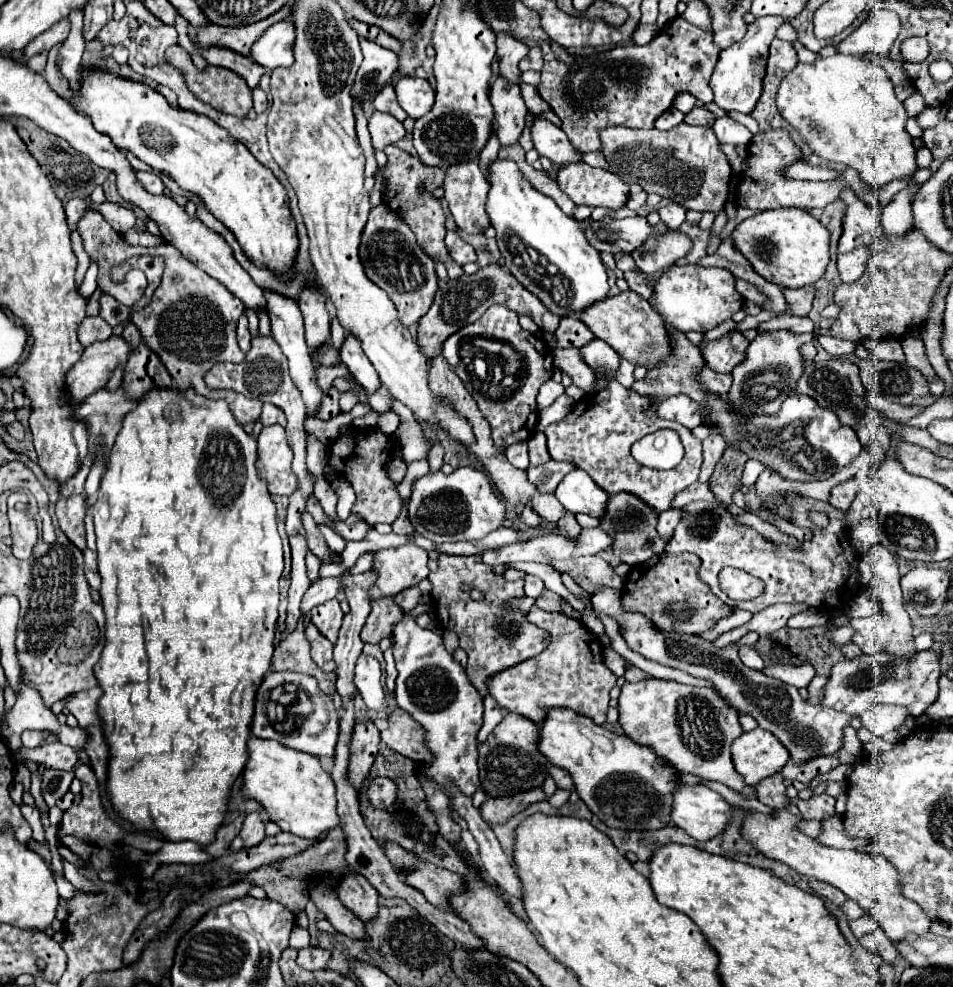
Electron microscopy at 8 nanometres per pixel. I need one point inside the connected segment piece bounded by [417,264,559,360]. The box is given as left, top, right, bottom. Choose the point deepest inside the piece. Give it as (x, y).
(461, 301)

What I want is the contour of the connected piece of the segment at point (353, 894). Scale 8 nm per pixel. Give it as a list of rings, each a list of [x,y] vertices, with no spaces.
[[[345,872],[345,878],[337,882],[337,894],[341,902],[355,912],[363,922],[371,920],[373,914],[377,914],[377,890],[357,872]]]

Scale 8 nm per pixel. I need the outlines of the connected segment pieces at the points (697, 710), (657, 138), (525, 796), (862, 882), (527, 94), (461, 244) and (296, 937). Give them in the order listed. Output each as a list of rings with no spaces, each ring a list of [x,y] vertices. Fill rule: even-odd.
[[[653,676],[639,682],[625,682],[619,696],[619,724],[631,740],[653,748],[659,758],[667,760],[679,772],[721,782],[743,796],[753,792],[753,788],[737,774],[729,754],[733,740],[743,734],[739,712],[731,708],[713,688],[687,686]]]
[[[681,122],[671,130],[633,130],[627,126],[605,128],[601,130],[601,154],[611,172],[627,184],[641,184],[649,194],[655,192],[687,210],[713,214],[725,210],[733,170],[711,126],[689,126]]]
[[[541,786],[537,790],[527,790],[515,796],[507,796],[507,798],[489,798],[481,808],[481,816],[489,824],[503,824],[511,816],[527,808],[531,802],[539,802],[543,798],[545,798],[545,792]]]
[[[775,810],[773,814],[759,814],[749,812],[743,818],[741,834],[745,834],[747,842],[753,842],[753,846],[763,852],[767,858],[777,858],[797,870],[799,874],[805,874],[809,878],[833,884],[839,888],[847,898],[855,900],[865,914],[885,930],[887,938],[891,942],[899,942],[907,934],[923,934],[929,930],[931,920],[925,916],[921,906],[917,906],[913,900],[907,900],[899,890],[899,876],[897,870],[881,856],[877,854],[865,854],[857,850],[839,850],[819,844],[817,840],[805,836],[797,830],[799,816],[787,812],[787,810]]]
[[[523,84],[523,86],[521,86],[521,92],[523,92],[523,100],[525,100],[529,112],[541,114],[541,112],[551,110],[551,106],[537,94],[537,88],[533,88],[533,86],[529,86],[529,84]]]
[[[449,230],[447,236],[445,236],[445,244],[447,244],[447,250],[449,250],[449,256],[459,264],[467,264],[467,262],[475,262],[475,250],[471,244],[467,244],[455,230]]]
[[[295,926],[293,932],[291,932],[291,938],[289,938],[289,946],[295,948],[295,950],[301,950],[301,948],[309,946],[309,932],[301,926]]]

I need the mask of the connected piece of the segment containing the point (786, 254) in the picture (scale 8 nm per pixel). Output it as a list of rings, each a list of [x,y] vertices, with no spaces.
[[[779,208],[759,212],[741,222],[731,238],[741,254],[751,262],[755,272],[781,288],[813,286],[829,264],[831,234],[809,210]]]

